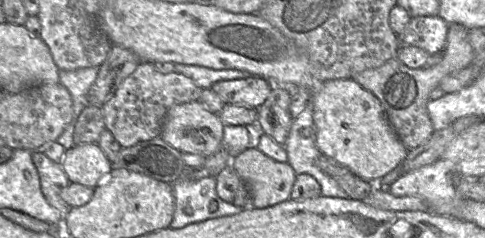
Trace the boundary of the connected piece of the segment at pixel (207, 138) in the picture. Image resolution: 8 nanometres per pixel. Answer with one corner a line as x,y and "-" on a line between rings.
192,101
173,105
167,112
161,138
182,153
209,156
219,151
224,134
224,123
218,114
210,111
202,102

